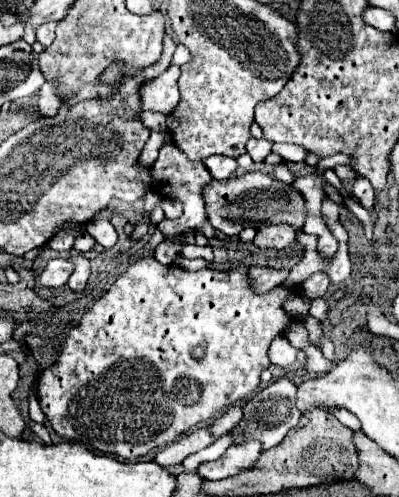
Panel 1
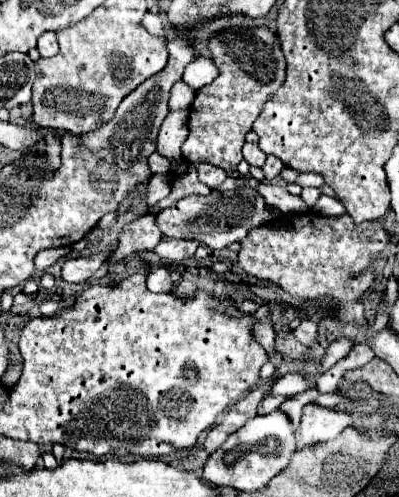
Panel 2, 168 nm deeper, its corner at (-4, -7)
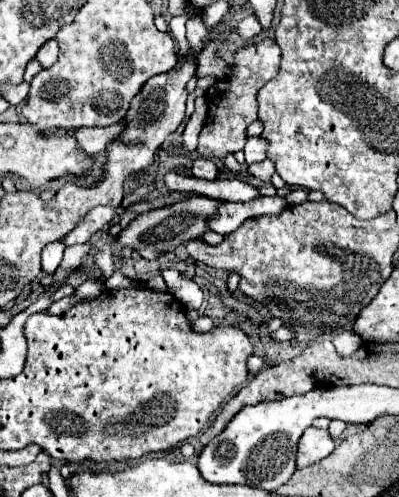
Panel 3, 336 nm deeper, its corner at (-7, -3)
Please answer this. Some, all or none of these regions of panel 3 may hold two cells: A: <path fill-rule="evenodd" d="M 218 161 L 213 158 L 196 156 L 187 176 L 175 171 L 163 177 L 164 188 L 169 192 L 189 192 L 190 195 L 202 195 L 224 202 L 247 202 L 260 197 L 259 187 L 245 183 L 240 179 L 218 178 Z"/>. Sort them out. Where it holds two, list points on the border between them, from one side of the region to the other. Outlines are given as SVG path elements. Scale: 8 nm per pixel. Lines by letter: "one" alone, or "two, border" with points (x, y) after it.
A: two, border (189, 175), (209, 180), (217, 178)

